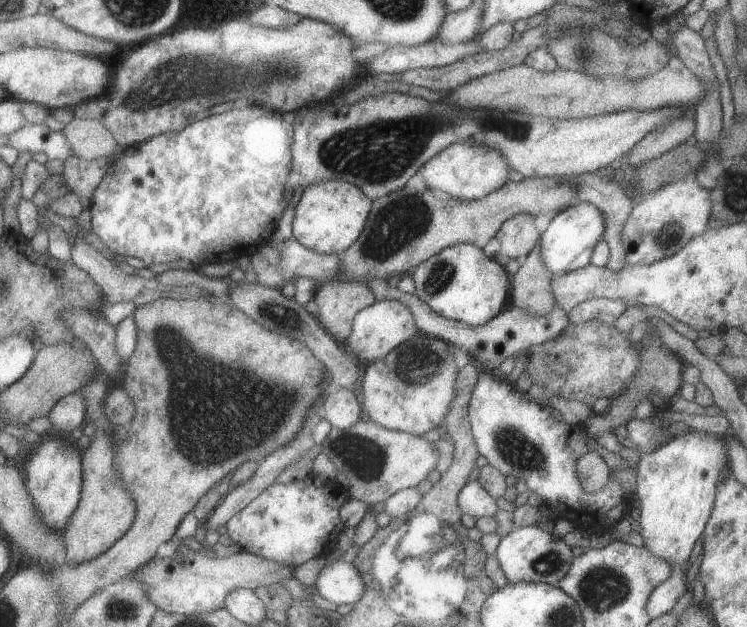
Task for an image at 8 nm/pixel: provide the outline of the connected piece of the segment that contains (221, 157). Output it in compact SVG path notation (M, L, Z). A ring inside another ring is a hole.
M246 106L243 109L231 109L220 115L211 115L200 121L189 123L187 128L171 133L160 134L151 140L136 146L128 146L127 150L108 167L108 173L101 181L99 188L91 198L91 206L87 223L100 236L107 246L129 261L145 265L152 269L160 269L166 262L189 260L194 268L199 269L206 264L231 260L235 262L240 256L251 256L259 248L271 244L275 230L285 214L288 200L288 180L293 170L293 143L296 136L294 121L291 116L270 111L261 106Z

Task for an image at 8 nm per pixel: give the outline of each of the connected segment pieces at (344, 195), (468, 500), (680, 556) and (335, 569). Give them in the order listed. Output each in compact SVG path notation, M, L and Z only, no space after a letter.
M327 179L303 190L295 208L293 236L307 248L335 254L349 250L364 233L372 212L372 198L356 184L341 179Z
M478 480L469 482L458 499L463 512L476 519L494 517L499 512L496 498L493 498Z
M689 428L648 453L639 453L633 495L639 500L643 548L671 567L685 567L712 509L719 475L728 470L723 438Z
M339 560L321 570L314 590L333 604L354 606L365 596L367 589L366 580L358 566Z

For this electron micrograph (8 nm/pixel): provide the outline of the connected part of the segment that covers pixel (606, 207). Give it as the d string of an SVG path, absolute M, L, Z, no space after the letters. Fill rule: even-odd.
M583 173L569 176L569 178L570 186L573 185L576 190L577 201L590 202L601 211L605 221L602 240L605 240L610 251L610 257L605 267L615 272L620 271L620 268L626 265L626 252L622 245L621 233L632 209L632 192L630 188L625 183L620 183L615 179L605 179L597 176L595 173Z

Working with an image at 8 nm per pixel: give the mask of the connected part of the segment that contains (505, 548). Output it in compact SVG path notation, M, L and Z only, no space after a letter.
M537 525L514 528L502 537L496 556L509 583L543 583L553 586L565 578L573 558L571 549L561 537Z

